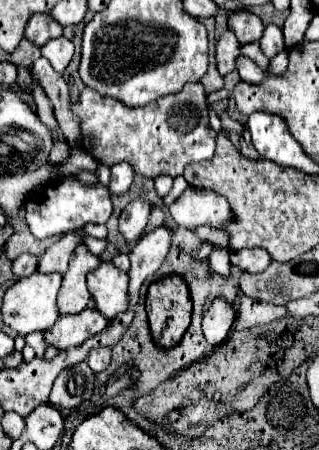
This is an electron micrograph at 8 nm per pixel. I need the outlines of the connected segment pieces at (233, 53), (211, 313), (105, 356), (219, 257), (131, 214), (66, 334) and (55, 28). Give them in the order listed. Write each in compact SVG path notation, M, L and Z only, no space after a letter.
M223 32L217 42L217 70L221 76L233 72L237 68L239 58L239 42L231 32Z
M223 298L213 300L213 304L209 306L209 310L203 316L203 334L209 346L217 346L227 338L231 324L235 320L233 312L235 310Z
M95 348L95 350L91 350L91 354L87 358L87 364L93 370L93 374L99 374L99 372L107 370L107 366L111 364L111 348Z
M213 246L211 254L209 254L209 264L215 272L219 272L221 276L229 274L229 250L223 246Z
M145 198L133 200L121 212L119 232L129 246L135 246L135 242L141 240L141 236L145 232L145 226L147 226L147 220L149 220L149 212L151 212L151 204Z
M83 310L73 316L61 316L55 326L45 332L45 342L59 350L75 348L87 342L91 336L101 334L107 328L107 318L101 316L97 310Z
M35 14L25 26L25 38L35 46L47 44L47 40L61 36L61 32L61 26L49 14Z

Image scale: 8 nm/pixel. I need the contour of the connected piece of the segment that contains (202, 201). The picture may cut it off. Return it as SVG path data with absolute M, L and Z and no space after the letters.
M189 186L177 198L177 202L171 204L169 212L179 226L191 232L195 232L199 226L221 230L231 220L235 220L235 214L231 212L231 206L223 196L195 186Z

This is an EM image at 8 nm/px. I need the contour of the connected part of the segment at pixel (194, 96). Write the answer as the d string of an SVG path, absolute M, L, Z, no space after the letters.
M199 82L139 108L127 108L115 98L85 88L71 108L79 116L81 150L87 150L103 166L127 160L135 174L149 180L157 180L163 174L175 178L183 174L187 164L209 160L215 152L215 132L207 116L207 94Z

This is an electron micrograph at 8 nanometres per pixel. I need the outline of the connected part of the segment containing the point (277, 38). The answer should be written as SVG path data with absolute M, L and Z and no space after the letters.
M267 26L265 28L265 32L263 32L263 38L259 40L259 44L261 44L261 50L263 50L263 54L267 56L267 58L273 58L273 56L277 56L279 52L283 52L285 50L285 40L283 40L283 32L281 32L281 28L277 28L277 26Z

